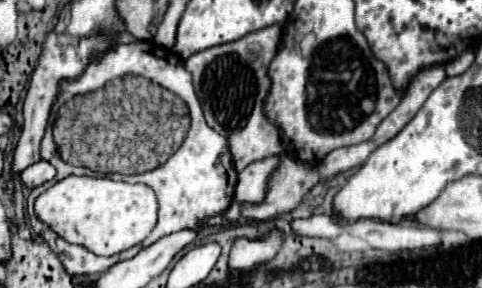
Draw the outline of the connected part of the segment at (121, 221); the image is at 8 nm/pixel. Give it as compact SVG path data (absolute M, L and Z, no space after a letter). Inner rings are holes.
M74 175L46 189L34 203L36 217L42 223L46 223L64 241L82 245L94 255L116 255L124 249L130 249L142 243L156 225L156 209L158 209L158 201L156 201L154 191L148 185L140 185L140 183L130 185L130 183L112 181L106 177L74 177Z

